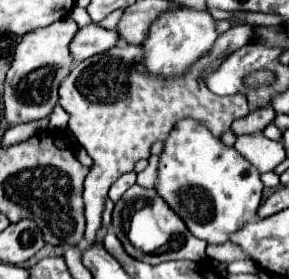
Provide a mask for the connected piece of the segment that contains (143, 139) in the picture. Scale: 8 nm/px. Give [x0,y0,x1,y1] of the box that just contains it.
[59,26,251,248]

